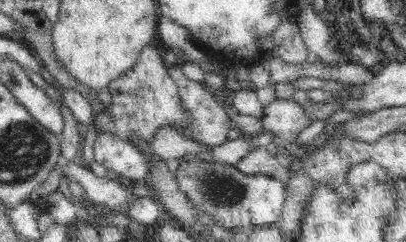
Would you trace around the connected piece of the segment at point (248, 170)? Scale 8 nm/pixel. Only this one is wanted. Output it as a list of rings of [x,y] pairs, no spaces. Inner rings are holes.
[[[268,148],[251,150],[245,158],[240,160],[236,168],[244,174],[263,175],[277,179],[285,186],[291,177],[290,168],[284,166],[280,158],[274,156]]]

